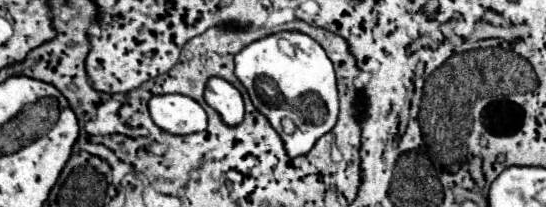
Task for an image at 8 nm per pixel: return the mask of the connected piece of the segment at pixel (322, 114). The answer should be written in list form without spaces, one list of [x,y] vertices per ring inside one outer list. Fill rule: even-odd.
[[[301,31],[273,33],[247,45],[235,55],[235,75],[249,91],[253,105],[279,131],[291,157],[311,151],[315,141],[337,123],[339,101],[333,63],[323,47]],[[283,117],[289,117],[295,123],[297,129],[293,135],[285,135],[281,131]]]

